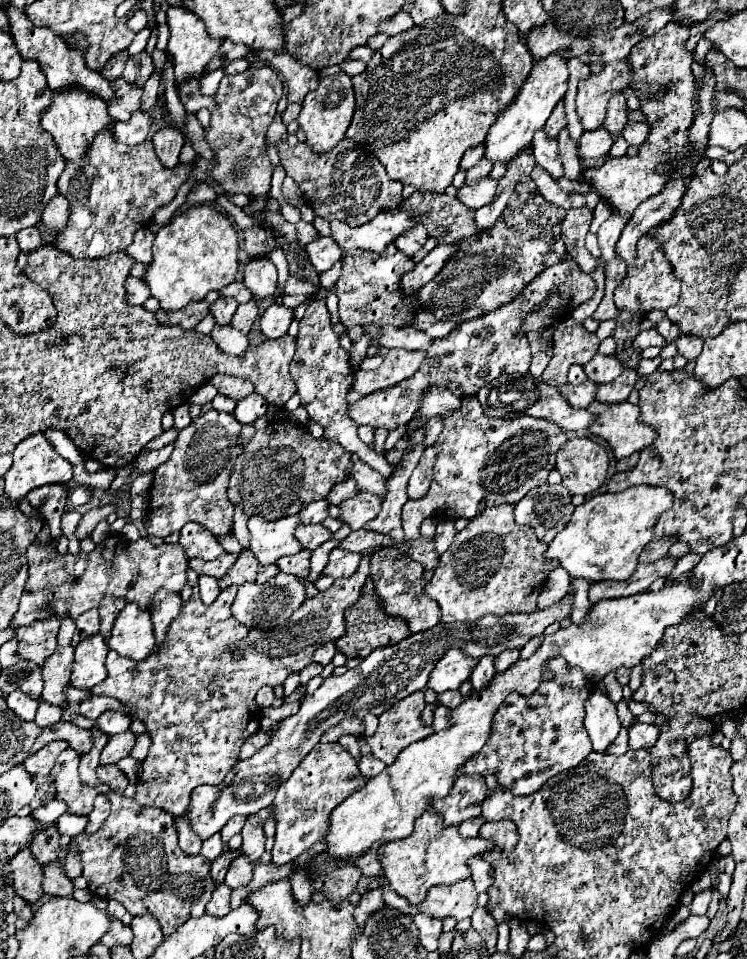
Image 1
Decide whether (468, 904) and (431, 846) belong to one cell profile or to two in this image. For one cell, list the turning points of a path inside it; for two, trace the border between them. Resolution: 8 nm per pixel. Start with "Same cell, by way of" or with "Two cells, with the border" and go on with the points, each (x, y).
Two cells, with the border (416, 910), (421, 903), (425, 902), (431, 887), (436, 887), (437, 885), (451, 886), (471, 878)

